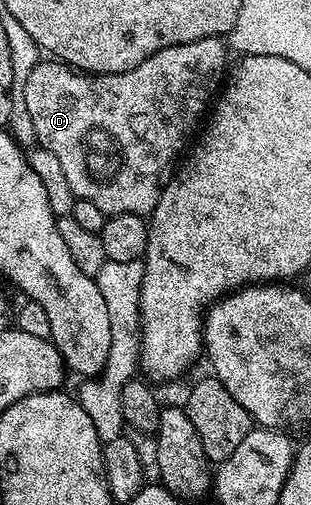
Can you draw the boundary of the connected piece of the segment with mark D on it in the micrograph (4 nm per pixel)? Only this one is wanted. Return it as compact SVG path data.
M221 37L201 38L200 40L192 40L188 44L176 44L175 46L158 50L152 56L148 56L148 60L144 60L144 64L136 64L136 68L131 70L125 70L119 74L99 74L97 76L79 72L73 66L67 66L65 62L40 60L32 68L32 72L28 75L28 82L24 86L24 99L28 106L28 113L32 118L37 145L49 150L60 160L60 165L64 168L64 175L68 178L68 184L71 185L75 199L92 200L92 204L96 204L96 208L100 208L100 212L104 212L108 216L124 213L149 216L154 213L156 204L160 204L160 196L164 192L164 188L170 183L170 179L176 173L176 167L187 149L186 141L190 137L192 137L191 139L195 137L196 131L199 129L198 121L201 120L202 113L204 113L204 118L208 107L215 101L216 95L227 77L228 62L226 66L226 54L228 55L228 46Z

